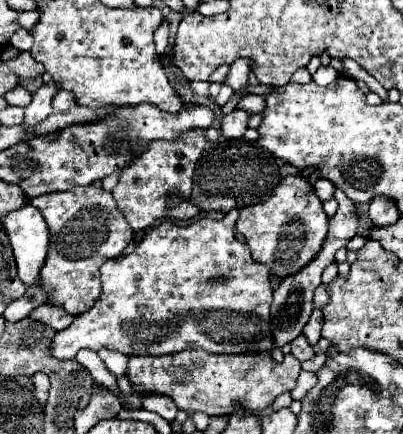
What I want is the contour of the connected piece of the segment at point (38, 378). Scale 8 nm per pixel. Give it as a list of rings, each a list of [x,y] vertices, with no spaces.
[[[36,373],[30,377],[34,387],[36,387],[36,399],[38,399],[38,407],[44,409],[46,401],[48,401],[48,389],[50,389],[50,379],[46,373]]]

